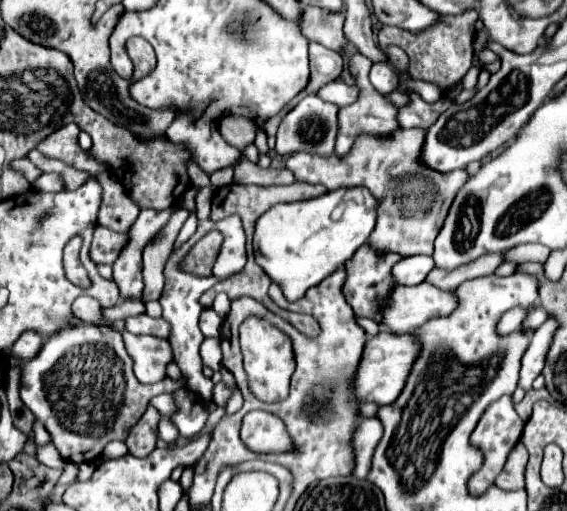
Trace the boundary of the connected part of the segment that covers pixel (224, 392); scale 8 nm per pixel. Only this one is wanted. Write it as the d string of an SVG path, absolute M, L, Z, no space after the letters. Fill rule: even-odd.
M218 383L218 385L214 385L214 389L212 389L212 403L214 405L226 405L226 401L228 401L228 397L230 397L230 389L224 385L224 383Z

